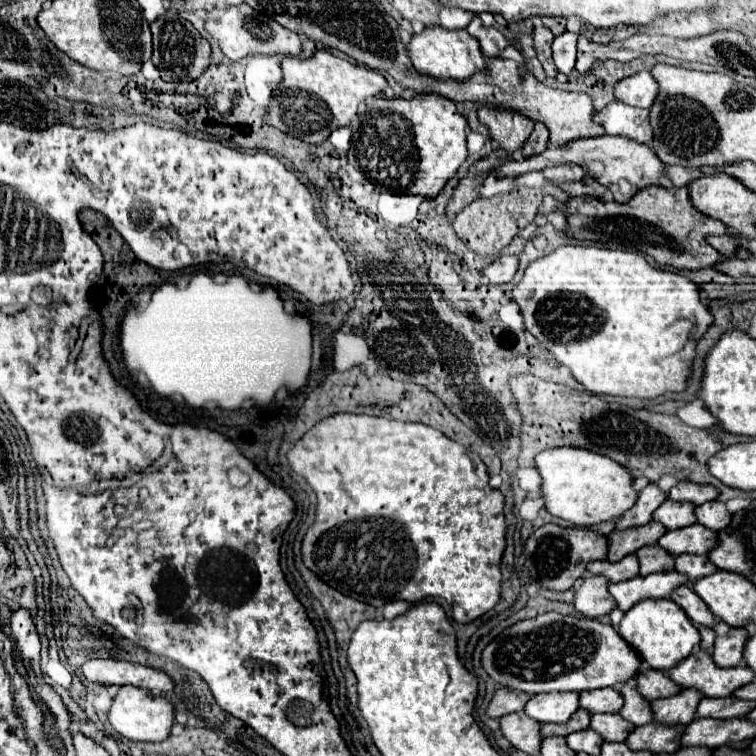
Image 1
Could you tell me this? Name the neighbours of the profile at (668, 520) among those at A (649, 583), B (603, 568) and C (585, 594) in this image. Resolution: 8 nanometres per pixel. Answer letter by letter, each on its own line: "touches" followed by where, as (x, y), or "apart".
A: apart
B: apart
C: apart

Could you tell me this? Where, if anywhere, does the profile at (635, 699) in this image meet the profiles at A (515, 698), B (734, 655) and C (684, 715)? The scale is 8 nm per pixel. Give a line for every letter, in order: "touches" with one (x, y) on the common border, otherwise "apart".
A: apart
B: apart
C: touches (652, 710)

